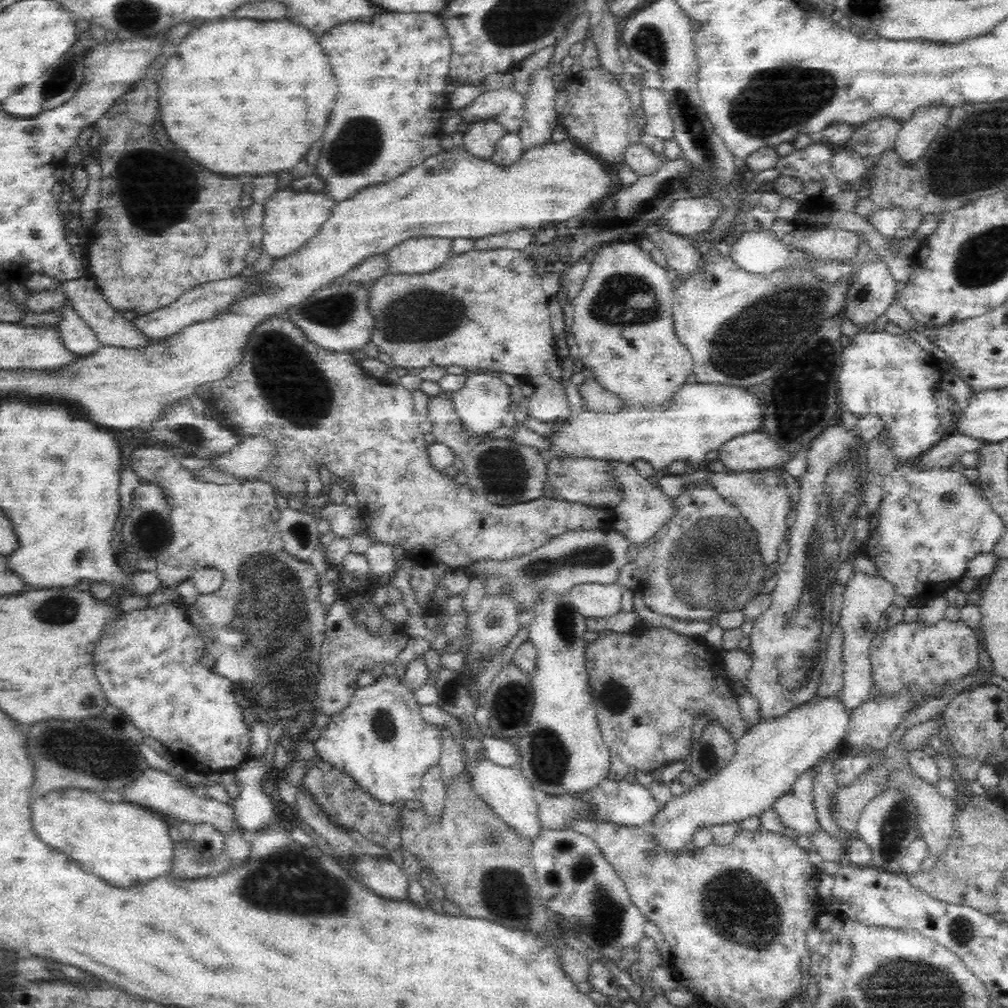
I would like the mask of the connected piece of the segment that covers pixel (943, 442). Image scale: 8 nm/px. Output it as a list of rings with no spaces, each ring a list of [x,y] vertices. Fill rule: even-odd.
[[[946,433],[936,441],[935,445],[932,445],[932,448],[918,455],[915,460],[920,460],[920,463],[932,463],[932,465],[946,467],[965,452],[973,451],[976,445],[980,444],[984,444],[982,440]]]

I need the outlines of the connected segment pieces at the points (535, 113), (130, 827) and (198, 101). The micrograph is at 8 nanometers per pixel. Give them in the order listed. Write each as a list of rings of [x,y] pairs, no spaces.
[[[548,63],[534,67],[527,76],[523,95],[522,122],[519,126],[524,148],[544,143],[559,116],[554,111],[557,90],[552,80],[552,65]]]
[[[71,787],[52,789],[33,799],[28,806],[30,806],[29,825],[38,842],[42,842],[44,846],[52,848],[58,854],[64,854],[80,862],[80,868],[94,872],[112,884],[127,885],[136,881],[145,881],[166,873],[170,866],[173,841],[168,835],[167,825],[160,816],[153,814],[147,807],[128,803],[126,800],[110,803],[101,799],[97,792]]]
[[[285,17],[271,19],[230,18],[230,20],[224,20],[224,22],[202,21],[195,28],[200,28],[200,30],[188,34],[188,38],[184,42],[180,42],[180,46],[177,46],[167,55],[168,59],[163,72],[164,78],[161,77],[159,82],[162,120],[168,128],[170,138],[174,142],[182,144],[196,158],[222,158],[224,156],[224,160],[200,160],[210,170],[222,172],[222,174],[266,176],[266,174],[282,172],[282,170],[288,170],[288,168],[296,166],[308,154],[308,150],[324,136],[328,120],[332,118],[332,106],[334,106],[338,90],[340,90],[338,78],[332,72],[330,57],[324,52],[322,43],[318,42],[317,34],[312,33],[304,25]]]

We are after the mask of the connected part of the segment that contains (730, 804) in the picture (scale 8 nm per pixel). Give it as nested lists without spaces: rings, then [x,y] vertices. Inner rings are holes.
[[[838,687],[835,691],[818,691],[817,688],[806,700],[792,704],[792,708],[770,716],[761,714],[747,735],[735,744],[732,763],[703,786],[670,799],[649,823],[650,831],[654,831],[664,845],[678,850],[690,840],[690,831],[698,823],[740,822],[758,816],[776,797],[788,792],[800,776],[808,773],[820,756],[837,749],[850,710],[842,687]]]

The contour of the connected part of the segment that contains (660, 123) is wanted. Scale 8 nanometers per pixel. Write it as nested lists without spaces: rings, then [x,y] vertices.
[[[644,84],[640,88],[640,112],[642,112],[643,134],[656,136],[660,140],[672,140],[674,121],[670,107],[661,88],[652,88]]]

